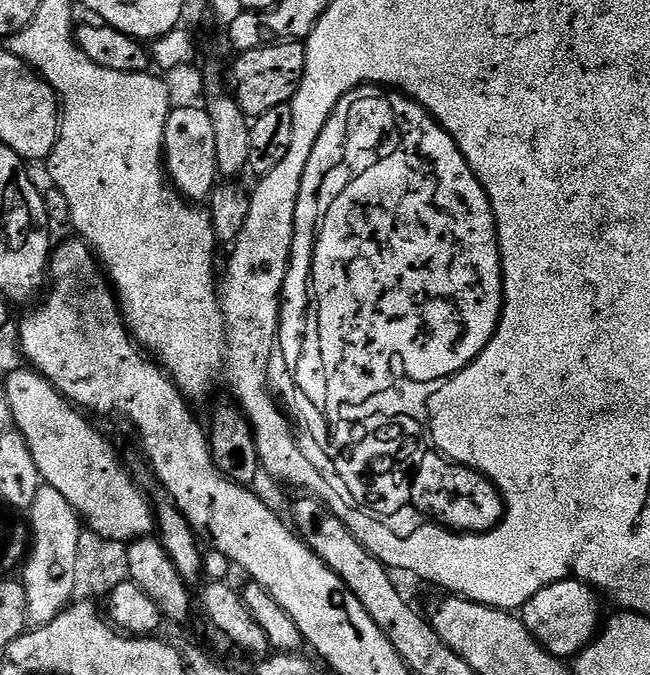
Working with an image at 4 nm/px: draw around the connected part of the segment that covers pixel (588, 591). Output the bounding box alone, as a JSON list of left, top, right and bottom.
[526,580,602,658]

